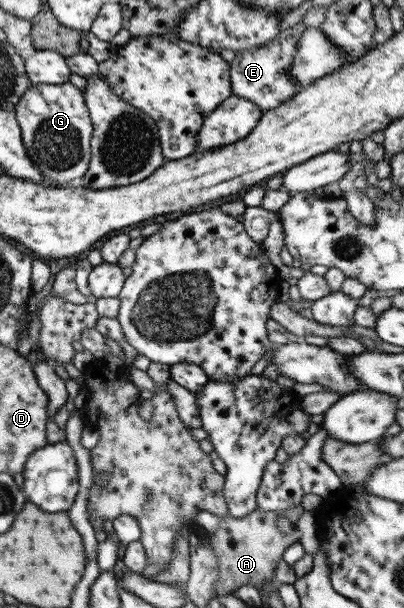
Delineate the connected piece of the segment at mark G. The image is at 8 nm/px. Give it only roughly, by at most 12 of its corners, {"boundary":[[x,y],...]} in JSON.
{"boundary":[[70,82],[16,105],[27,156],[51,186],[84,177],[93,124]]}

